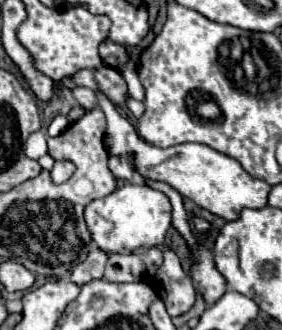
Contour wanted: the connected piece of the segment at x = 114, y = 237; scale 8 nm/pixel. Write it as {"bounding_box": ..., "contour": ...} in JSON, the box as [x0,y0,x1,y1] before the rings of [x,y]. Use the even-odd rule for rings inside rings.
{"bounding_box":[85,184,171,254],"contour":[[[125,184],[125,186],[117,188],[115,192],[111,192],[109,196],[89,202],[85,206],[85,224],[87,224],[87,230],[91,234],[93,244],[99,250],[103,250],[107,254],[111,254],[111,252],[115,252],[115,254],[137,254],[137,248],[153,248],[153,246],[163,244],[165,232],[171,226],[171,204],[163,192],[153,190],[147,184]]]}

